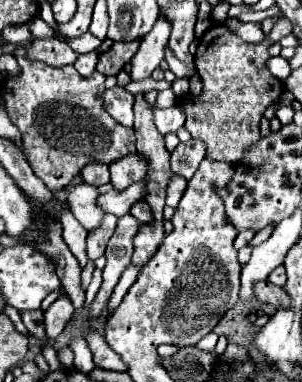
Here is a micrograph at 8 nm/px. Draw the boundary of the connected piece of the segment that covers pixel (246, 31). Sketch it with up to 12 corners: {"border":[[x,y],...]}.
{"border":[[234,18],[224,22],[244,42],[258,44],[264,32],[258,22],[238,22]]}

